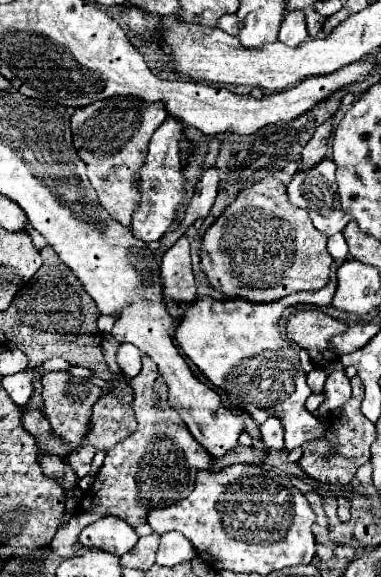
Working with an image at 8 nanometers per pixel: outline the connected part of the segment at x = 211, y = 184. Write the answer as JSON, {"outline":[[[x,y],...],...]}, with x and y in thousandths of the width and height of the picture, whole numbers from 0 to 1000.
{"outline":[[[549,289],[533,307],[522,310],[517,317],[517,331],[496,352],[496,366],[480,380],[480,390],[501,390],[517,376],[543,376],[549,362],[559,359],[564,352],[564,341],[570,341],[570,328],[575,328],[575,300],[564,289]]]}

